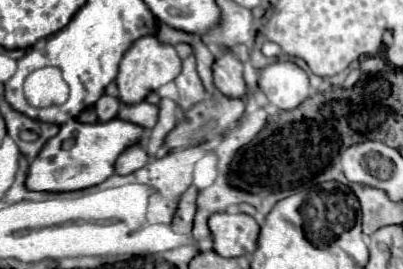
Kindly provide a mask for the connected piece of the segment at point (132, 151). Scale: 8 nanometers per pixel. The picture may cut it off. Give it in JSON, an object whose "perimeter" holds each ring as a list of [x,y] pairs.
{"perimeter":[[[132,144],[128,146],[116,160],[116,172],[118,174],[132,174],[134,170],[142,168],[148,164],[148,154],[142,148],[142,144]]]}

